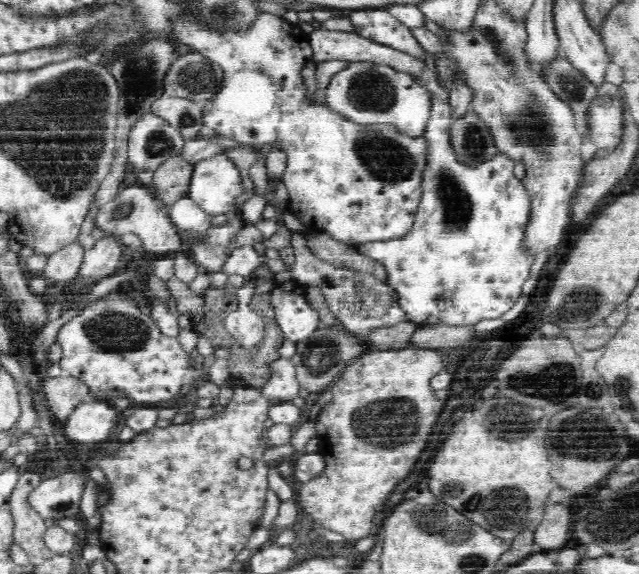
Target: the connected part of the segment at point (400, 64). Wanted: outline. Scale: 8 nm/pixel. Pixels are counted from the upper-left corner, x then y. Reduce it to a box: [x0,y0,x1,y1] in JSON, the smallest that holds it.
[309,29,537,329]

